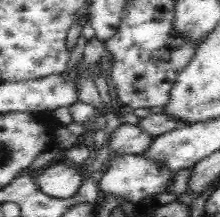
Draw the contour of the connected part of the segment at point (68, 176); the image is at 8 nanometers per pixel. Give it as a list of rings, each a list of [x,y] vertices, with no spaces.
[[[53,162],[42,168],[34,181],[40,191],[53,198],[71,198],[80,190],[83,179],[79,167],[67,167],[62,163]]]

